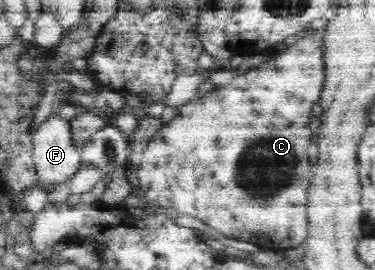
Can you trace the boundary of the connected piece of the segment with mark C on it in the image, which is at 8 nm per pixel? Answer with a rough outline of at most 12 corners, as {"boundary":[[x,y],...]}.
{"boundary":[[321,31],[199,91],[144,200],[274,252],[307,239]]}

